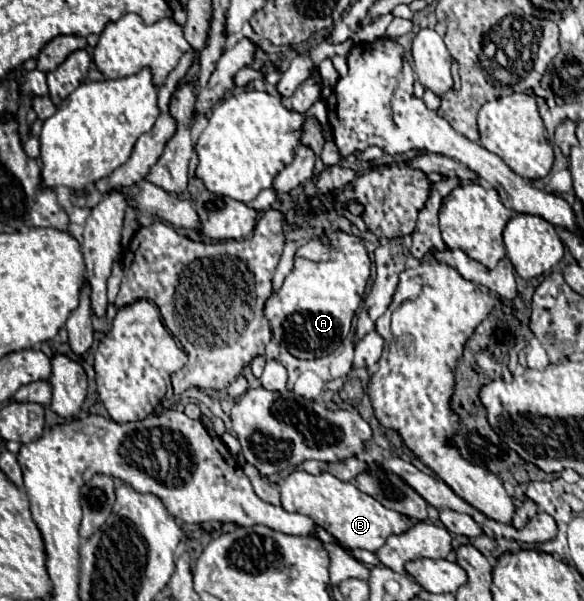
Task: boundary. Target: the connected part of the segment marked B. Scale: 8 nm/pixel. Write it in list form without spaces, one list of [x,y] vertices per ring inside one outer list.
[[[292,471],[280,485],[282,507],[292,511],[292,505],[298,513],[312,517],[322,529],[326,529],[340,545],[348,549],[366,549],[376,553],[390,535],[400,535],[410,525],[402,519],[400,513],[386,509],[374,497],[362,493],[354,483],[342,483],[328,471],[320,475],[310,475],[306,471]]]

